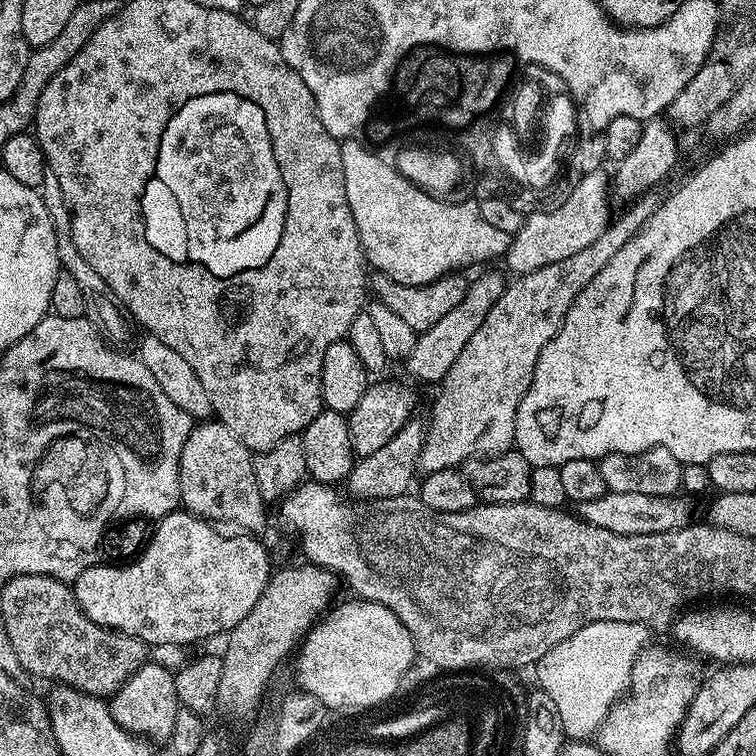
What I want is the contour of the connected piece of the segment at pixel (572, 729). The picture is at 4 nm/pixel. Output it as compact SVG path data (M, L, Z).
M594 622L570 634L566 642L558 642L558 646L550 649L540 659L540 663L535 665L534 672L540 679L539 687L546 694L550 694L550 698L554 698L554 703L558 706L565 737L580 742L585 738L595 737L599 733L600 723L606 719L609 710L631 689L632 671L637 658L649 643L648 635L650 632L645 625L634 622Z

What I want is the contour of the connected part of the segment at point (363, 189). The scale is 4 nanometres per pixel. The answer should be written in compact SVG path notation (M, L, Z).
M353 138L341 143L342 174L346 178L346 202L350 202L350 214L354 214L365 261L376 272L406 286L422 286L449 272L468 270L464 268L507 253L510 233L490 226L475 199L461 204L439 200L411 184L395 163L387 164L378 153L371 152L376 150L360 142Z

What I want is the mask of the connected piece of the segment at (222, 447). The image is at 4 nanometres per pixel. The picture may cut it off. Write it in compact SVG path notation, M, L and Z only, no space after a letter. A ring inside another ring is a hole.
M208 418L197 423L190 430L186 438L186 446L182 446L180 455L181 505L203 520L215 522L220 526L233 524L236 527L233 529L243 530L248 534L260 534L268 516L264 513L266 502L258 490L258 478L254 478L253 459L254 453L240 441L238 434L234 434L234 430L230 430L230 426L220 423L215 418Z

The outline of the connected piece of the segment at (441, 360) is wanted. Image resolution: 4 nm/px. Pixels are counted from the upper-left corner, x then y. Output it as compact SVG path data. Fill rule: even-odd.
M484 272L477 280L473 279L462 302L458 302L458 306L453 306L439 322L434 322L430 330L417 335L414 350L410 350L406 361L408 372L414 379L425 380L428 384L434 383L433 385L443 381L450 366L454 366L458 354L462 354L466 342L470 342L470 337L478 330L478 326L482 326L482 318L490 314L490 306L494 306L494 302L502 298L506 279L504 280L505 273L501 272Z

